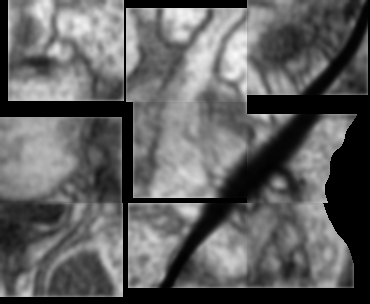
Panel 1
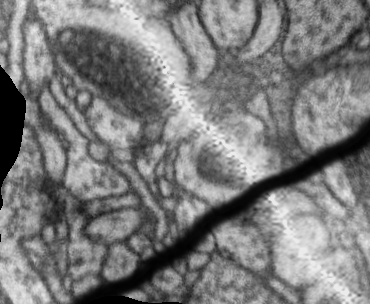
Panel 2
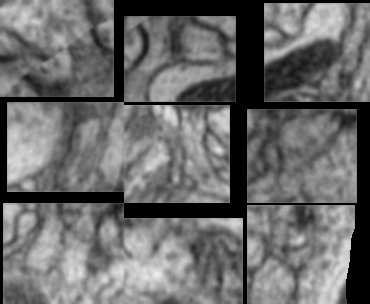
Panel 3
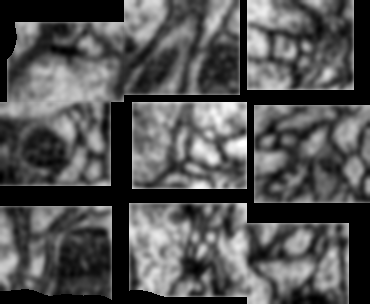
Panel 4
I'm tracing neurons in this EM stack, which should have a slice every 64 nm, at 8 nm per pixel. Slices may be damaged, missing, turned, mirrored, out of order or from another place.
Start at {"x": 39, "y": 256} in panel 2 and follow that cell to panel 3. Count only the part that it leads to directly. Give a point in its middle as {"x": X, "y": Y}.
{"x": 295, "y": 258}

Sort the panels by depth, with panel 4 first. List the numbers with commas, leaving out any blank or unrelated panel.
4, 1, 3, 2

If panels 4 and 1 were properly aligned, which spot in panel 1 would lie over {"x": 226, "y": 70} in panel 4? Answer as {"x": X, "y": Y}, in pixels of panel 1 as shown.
{"x": 233, "y": 104}

